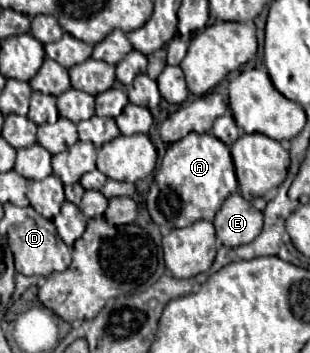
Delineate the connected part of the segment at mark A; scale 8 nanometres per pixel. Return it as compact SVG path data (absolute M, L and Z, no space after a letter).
M197 132L187 134L183 140L164 143L166 152L160 161L161 168L155 174L155 182L147 196L147 210L153 222L159 224L163 232L183 228L197 220L213 224L223 200L237 190L237 176L229 148L219 138Z

